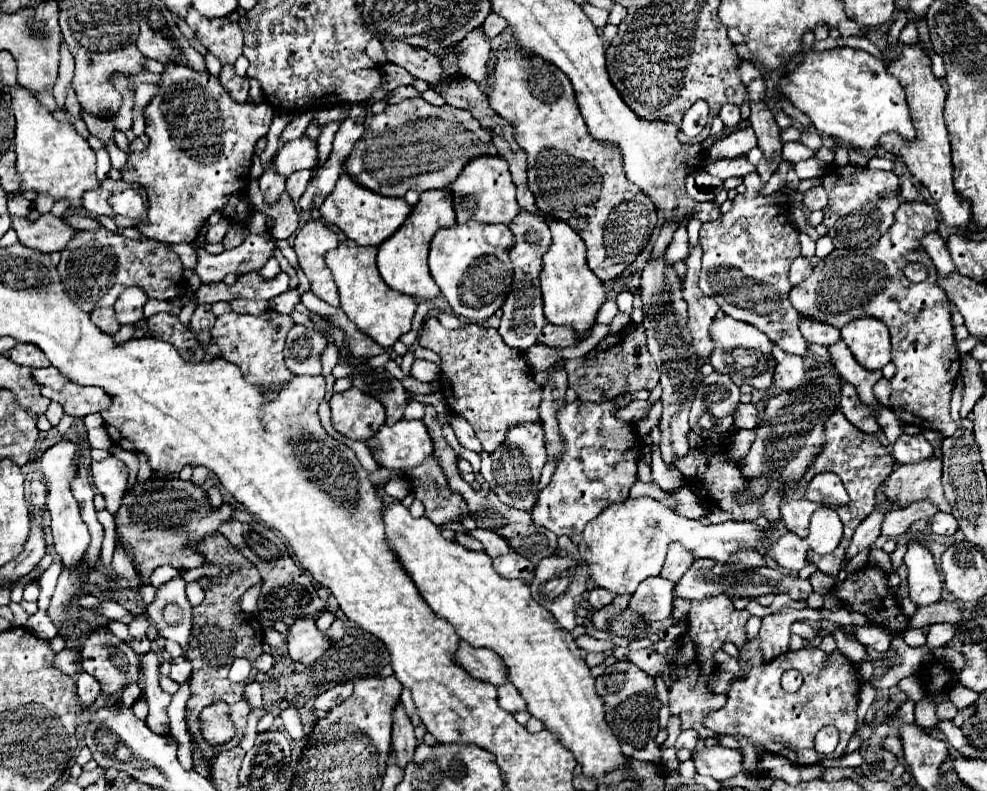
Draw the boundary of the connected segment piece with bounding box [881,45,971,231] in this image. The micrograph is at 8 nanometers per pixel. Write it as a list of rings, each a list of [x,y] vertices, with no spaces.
[[[921,45],[915,47],[905,47],[903,55],[895,61],[889,63],[889,73],[895,75],[901,85],[905,87],[905,95],[907,95],[907,105],[911,111],[911,119],[913,119],[913,127],[917,131],[917,139],[913,143],[903,141],[897,133],[887,133],[881,137],[881,147],[887,153],[899,155],[907,169],[911,171],[911,175],[931,193],[931,197],[935,199],[939,217],[945,225],[949,227],[957,227],[959,231],[967,231],[971,225],[971,205],[967,199],[963,199],[955,187],[953,187],[953,163],[951,163],[951,147],[949,147],[949,139],[947,139],[947,129],[945,129],[945,121],[943,121],[943,103],[945,103],[945,89],[941,87],[941,83],[937,81],[937,77],[931,73],[931,61],[927,57],[927,53],[921,49]]]

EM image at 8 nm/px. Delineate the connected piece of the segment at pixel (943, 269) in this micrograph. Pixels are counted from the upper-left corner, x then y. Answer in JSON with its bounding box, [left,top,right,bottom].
[921,231,955,275]

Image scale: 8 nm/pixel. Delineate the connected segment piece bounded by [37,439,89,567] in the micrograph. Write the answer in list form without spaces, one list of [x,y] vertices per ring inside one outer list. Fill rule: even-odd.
[[[59,441],[53,447],[49,447],[41,459],[37,461],[41,475],[45,477],[47,483],[47,511],[51,515],[51,531],[53,531],[53,543],[55,551],[61,555],[65,567],[75,567],[79,559],[85,555],[87,545],[89,545],[89,531],[87,525],[81,521],[79,515],[79,505],[71,493],[71,481],[77,477],[77,455],[79,447],[73,441]]]

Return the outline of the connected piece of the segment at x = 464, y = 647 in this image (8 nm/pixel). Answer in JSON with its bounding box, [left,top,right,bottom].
[455,641,507,687]

